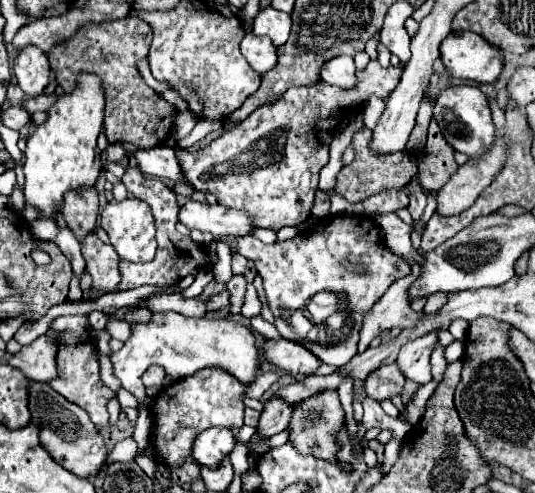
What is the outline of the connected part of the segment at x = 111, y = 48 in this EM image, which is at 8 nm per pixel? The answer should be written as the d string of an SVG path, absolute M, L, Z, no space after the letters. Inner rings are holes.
M126 16L116 22L88 24L80 28L72 40L58 44L48 54L50 66L66 94L76 88L80 74L96 74L102 78L106 96L104 128L110 142L130 142L140 148L156 148L172 134L176 108L144 82L136 66L140 60L148 58L150 42L150 26L144 20Z

